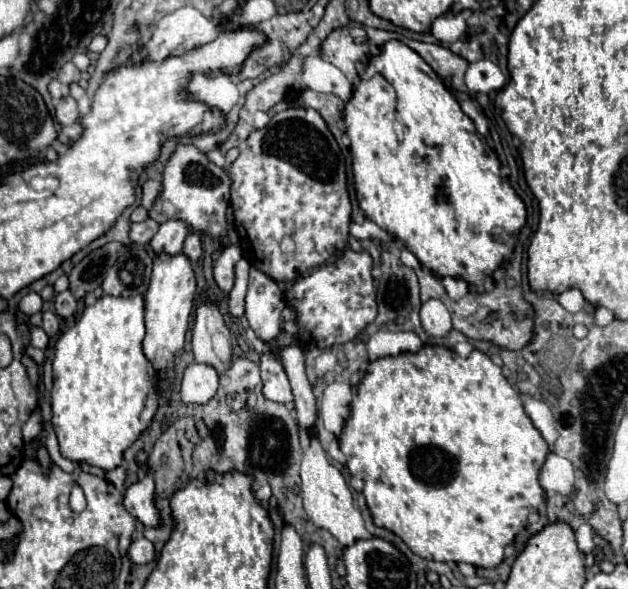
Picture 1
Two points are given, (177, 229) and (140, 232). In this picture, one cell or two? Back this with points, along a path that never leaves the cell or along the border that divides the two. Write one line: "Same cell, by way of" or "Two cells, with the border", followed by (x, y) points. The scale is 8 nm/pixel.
Two cells, with the border (149, 247), (151, 239), (159, 230), (159, 224)

